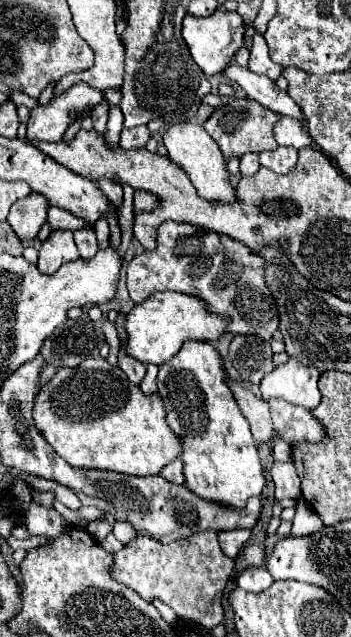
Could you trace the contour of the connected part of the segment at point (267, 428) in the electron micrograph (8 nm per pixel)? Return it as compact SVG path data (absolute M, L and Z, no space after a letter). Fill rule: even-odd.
M228 379L228 385L232 387L234 399L236 399L242 415L250 423L250 431L252 431L254 441L256 443L270 443L276 437L276 431L274 431L274 423L270 417L268 403L264 403L252 391L244 389L242 385L234 383L232 379Z

